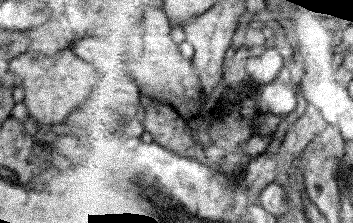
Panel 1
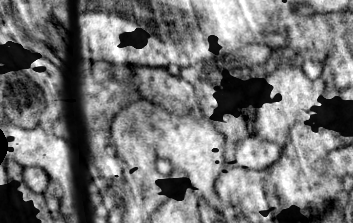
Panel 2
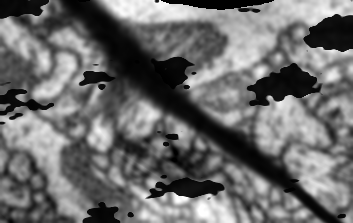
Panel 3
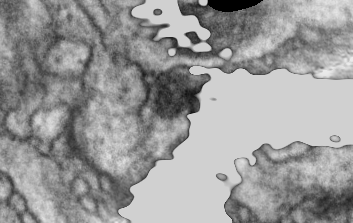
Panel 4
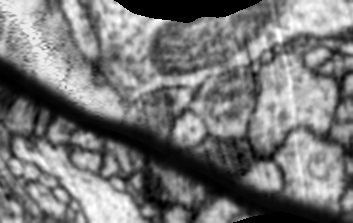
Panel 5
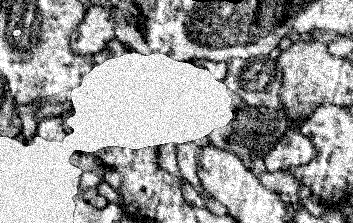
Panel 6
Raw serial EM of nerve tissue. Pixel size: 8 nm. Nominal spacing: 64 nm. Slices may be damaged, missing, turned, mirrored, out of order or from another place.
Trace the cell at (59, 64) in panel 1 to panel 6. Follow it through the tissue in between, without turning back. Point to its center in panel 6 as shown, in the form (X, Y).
(312, 77)

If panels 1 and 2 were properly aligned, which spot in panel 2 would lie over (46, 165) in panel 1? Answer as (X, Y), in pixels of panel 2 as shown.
(265, 30)

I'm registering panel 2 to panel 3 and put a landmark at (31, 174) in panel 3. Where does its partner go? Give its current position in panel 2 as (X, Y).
(46, 184)

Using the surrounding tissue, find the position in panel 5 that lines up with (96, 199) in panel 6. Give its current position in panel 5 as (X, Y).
(118, 183)

